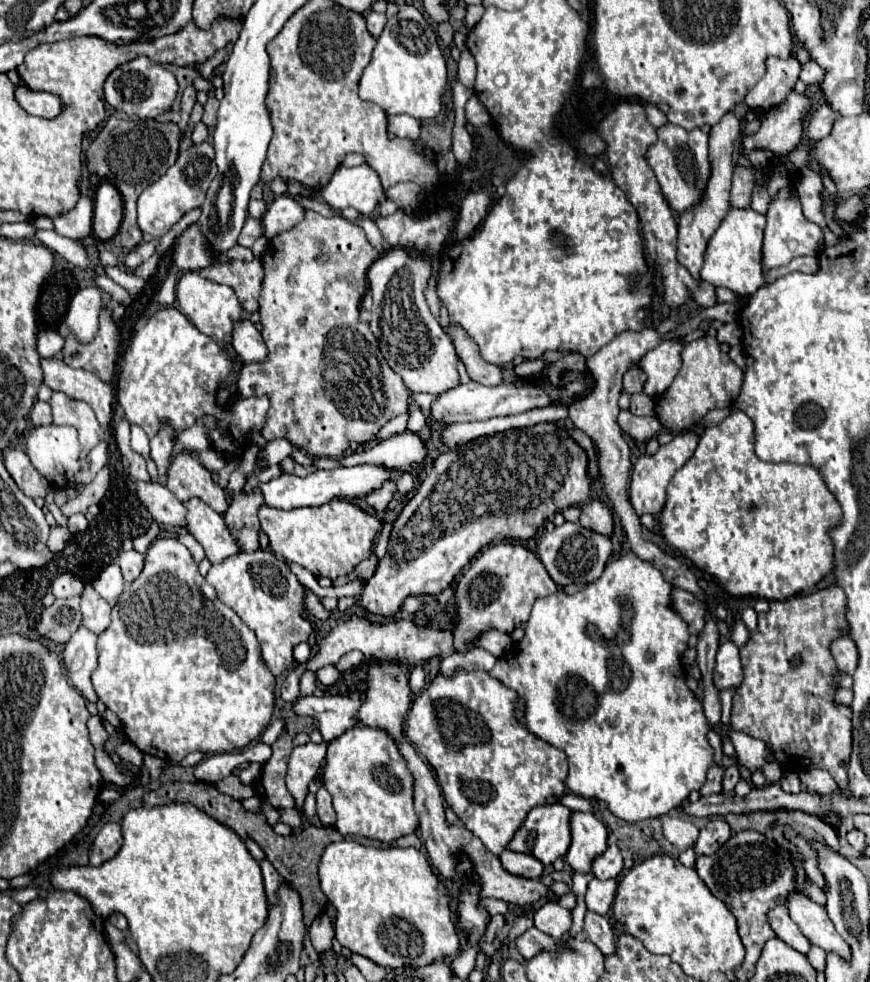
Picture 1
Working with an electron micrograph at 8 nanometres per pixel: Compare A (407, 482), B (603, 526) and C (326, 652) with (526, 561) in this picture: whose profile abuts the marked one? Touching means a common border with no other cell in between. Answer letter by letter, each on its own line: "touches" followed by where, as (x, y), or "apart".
A: apart
B: apart
C: touches (452, 642)

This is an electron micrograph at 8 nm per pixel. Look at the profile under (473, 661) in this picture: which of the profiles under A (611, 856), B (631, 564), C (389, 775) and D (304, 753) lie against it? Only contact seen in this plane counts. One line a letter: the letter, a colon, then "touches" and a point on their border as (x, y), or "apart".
A: apart
B: touches (494, 664)
C: apart
D: apart

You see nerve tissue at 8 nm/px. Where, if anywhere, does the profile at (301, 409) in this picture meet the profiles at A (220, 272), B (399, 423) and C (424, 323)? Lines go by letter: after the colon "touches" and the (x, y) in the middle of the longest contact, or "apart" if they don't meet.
A: touches (261, 283)
B: touches (386, 422)
C: touches (386, 360)

